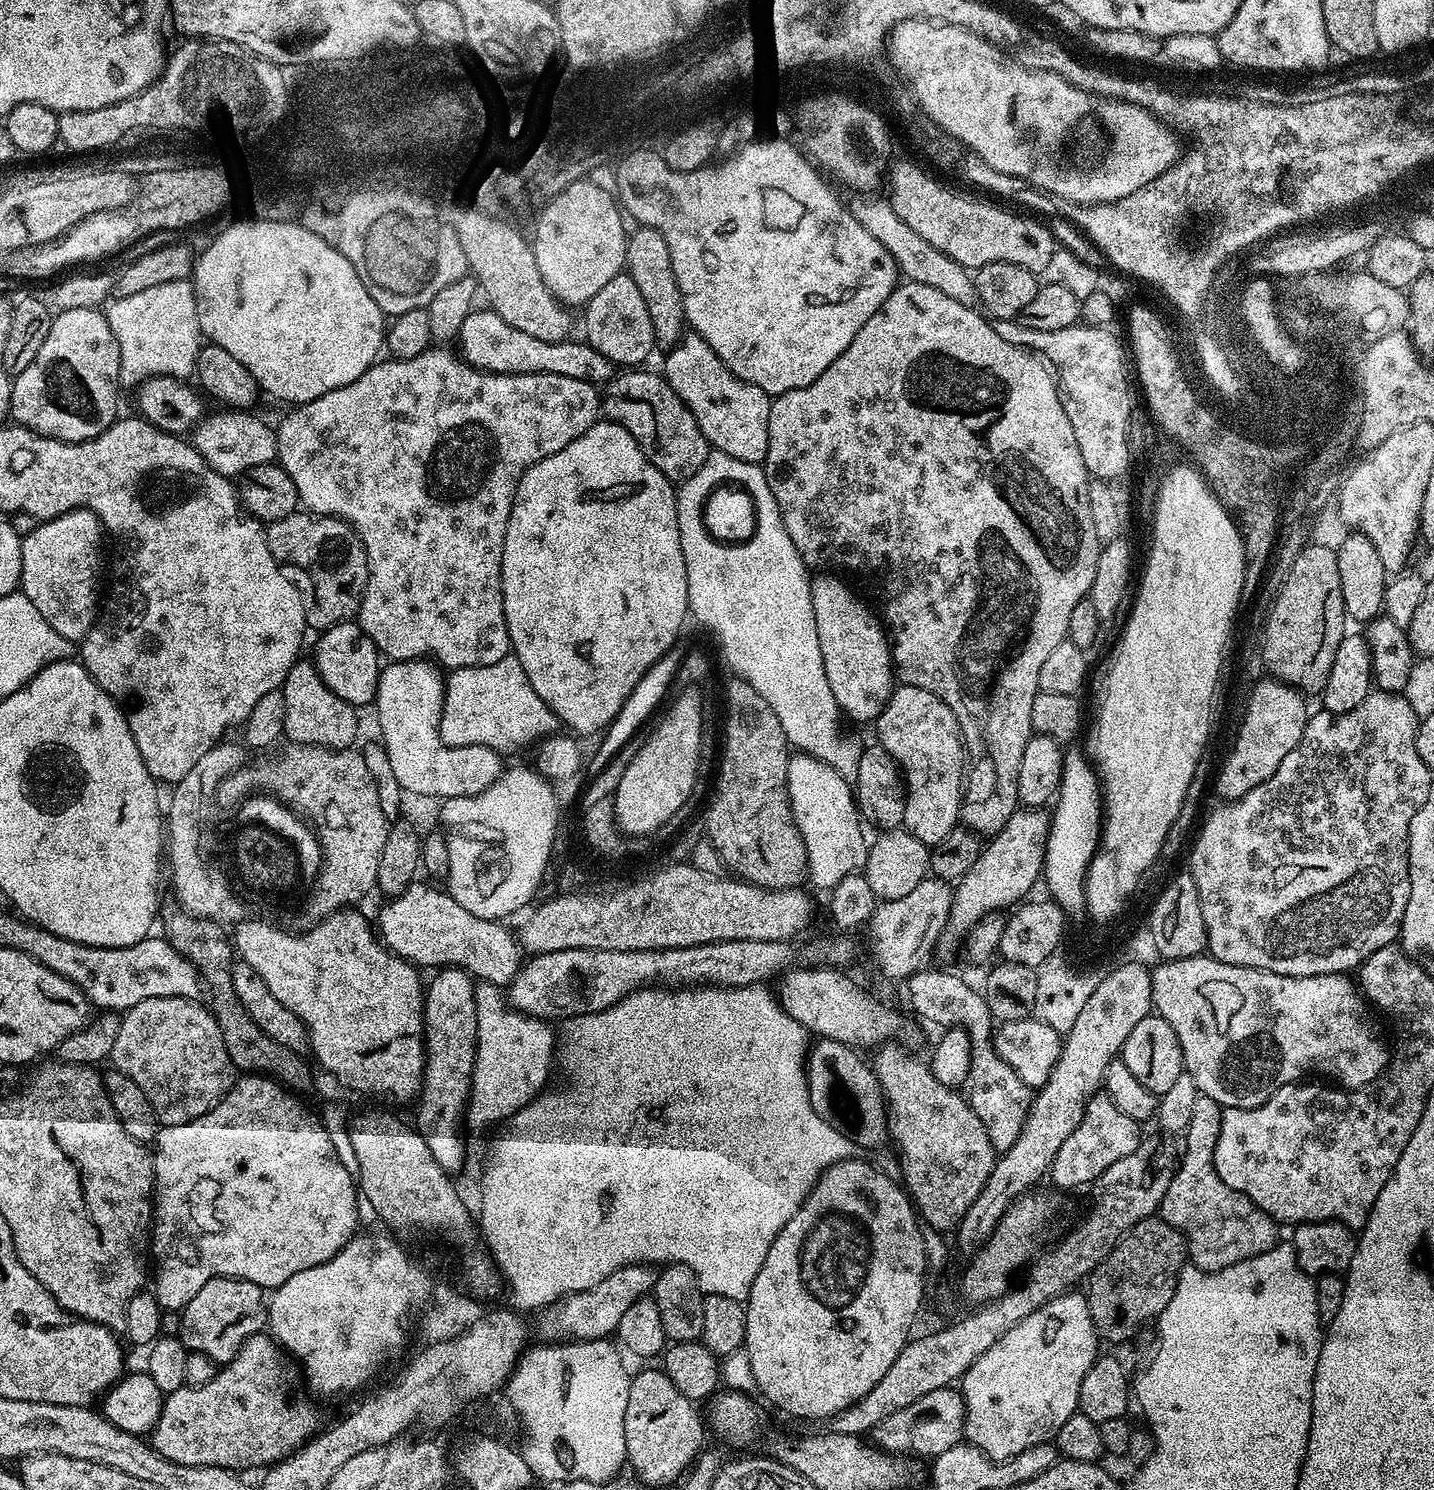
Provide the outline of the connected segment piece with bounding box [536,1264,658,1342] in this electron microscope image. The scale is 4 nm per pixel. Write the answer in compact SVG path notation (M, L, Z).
M631 1264L614 1270L614 1274L602 1278L602 1282L590 1290L563 1296L537 1315L540 1316L536 1320L539 1339L544 1342L599 1342L609 1339L618 1322L622 1322L626 1310L653 1291L657 1273L655 1267L647 1264Z

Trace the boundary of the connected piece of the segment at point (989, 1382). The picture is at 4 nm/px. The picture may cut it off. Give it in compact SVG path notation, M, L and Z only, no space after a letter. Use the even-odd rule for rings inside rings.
M1069 1290L1034 1310L1018 1326L1006 1330L982 1358L965 1370L958 1388L964 1398L964 1440L989 1460L1009 1460L1030 1446L1055 1441L1062 1422L1066 1422L1080 1406L1082 1378L1098 1358L1098 1337L1090 1318L1087 1295Z

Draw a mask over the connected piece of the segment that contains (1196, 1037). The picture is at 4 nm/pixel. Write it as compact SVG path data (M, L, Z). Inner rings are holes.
M1201 954L1194 958L1182 958L1157 963L1157 968L1151 969L1152 974L1152 1006L1155 1015L1166 1018L1170 1026L1174 1026L1174 1034L1178 1034L1178 1042L1182 1046L1182 1058L1184 1059L1184 1071L1196 1084L1199 1095L1214 1098L1221 1108L1257 1108L1262 1106L1282 1086L1294 1084L1305 1079L1307 1072L1321 1072L1329 1076L1329 1081L1335 1082L1341 1089L1351 1090L1361 1088L1374 1078L1378 1078L1388 1067L1390 1055L1389 1045L1384 1044L1380 1032L1376 1029L1376 1020L1372 1017L1373 1009L1360 991L1357 981L1351 975L1331 972L1330 974L1318 974L1317 976L1283 976L1267 972L1261 968L1243 968L1216 960L1210 954Z

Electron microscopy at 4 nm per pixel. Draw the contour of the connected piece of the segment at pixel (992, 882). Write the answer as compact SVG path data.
M1021 807L1010 822L1006 822L1006 826L1002 826L1002 830L981 847L978 862L974 862L955 885L948 921L934 944L942 955L950 955L959 944L961 947L962 941L982 917L1004 910L1000 908L1011 909L1029 895L1027 892L1035 886L1036 879L1037 882L1041 879L1044 870L1051 822L1051 815L1044 808Z

